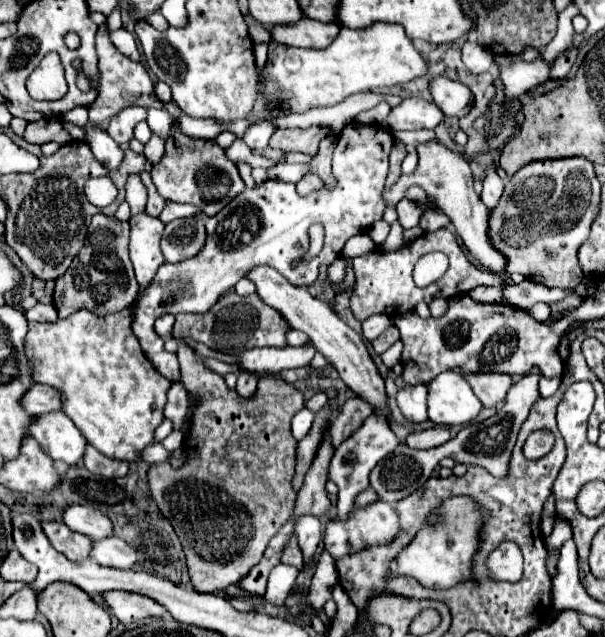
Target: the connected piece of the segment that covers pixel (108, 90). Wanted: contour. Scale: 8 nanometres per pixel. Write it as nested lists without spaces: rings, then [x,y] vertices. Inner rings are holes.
[[[102,24],[98,34],[96,34],[96,50],[98,50],[98,58],[100,58],[100,90],[98,90],[98,98],[88,106],[88,114],[90,114],[90,122],[96,126],[106,124],[110,118],[114,118],[120,110],[128,108],[128,106],[144,106],[144,108],[160,108],[162,102],[156,98],[154,94],[154,84],[144,68],[144,64],[140,62],[132,62],[130,58],[122,56],[114,44],[108,38],[108,30]]]

